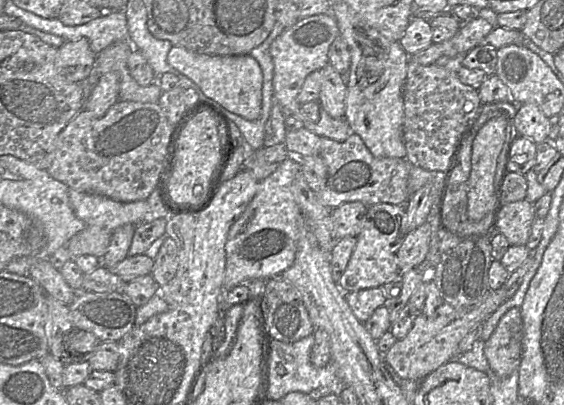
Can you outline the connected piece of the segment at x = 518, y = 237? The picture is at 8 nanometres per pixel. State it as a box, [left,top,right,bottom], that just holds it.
[488,199,536,245]

